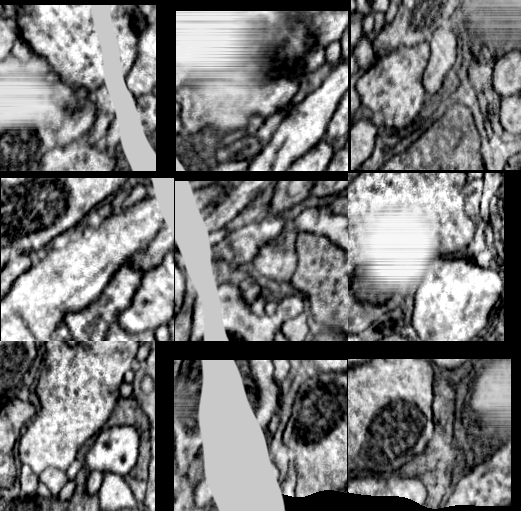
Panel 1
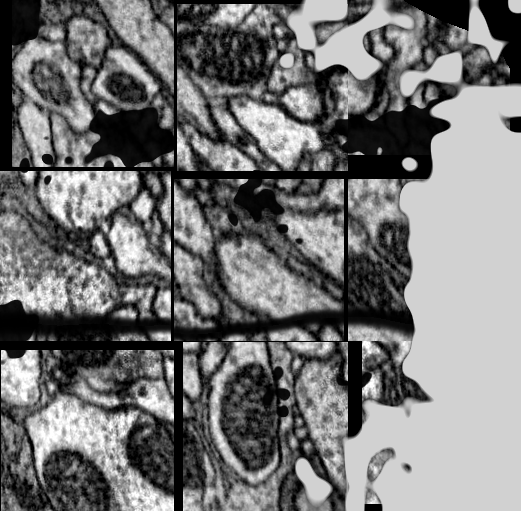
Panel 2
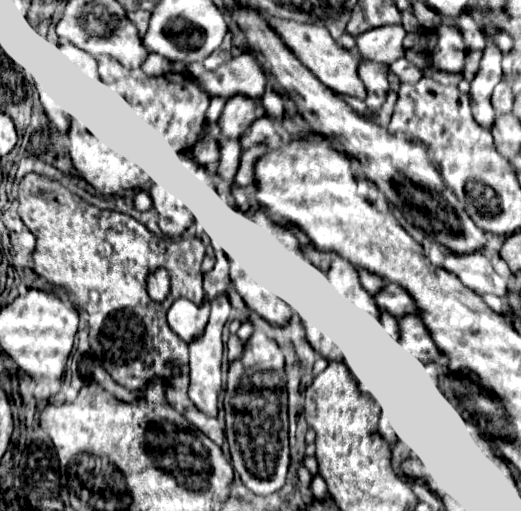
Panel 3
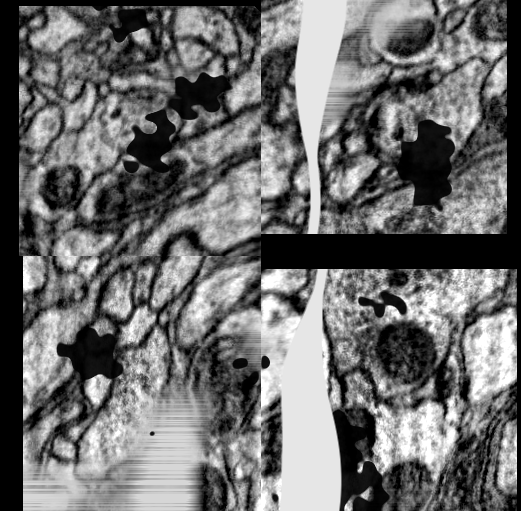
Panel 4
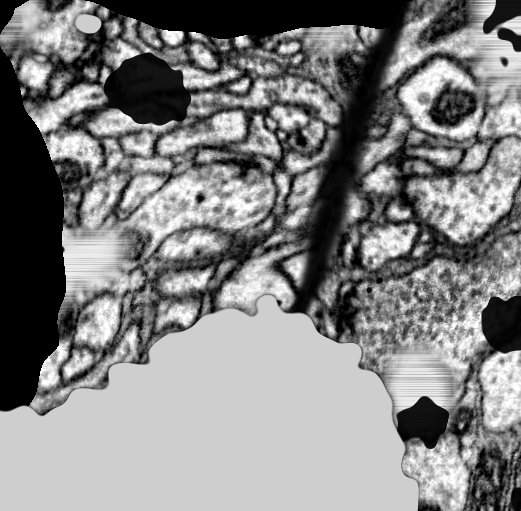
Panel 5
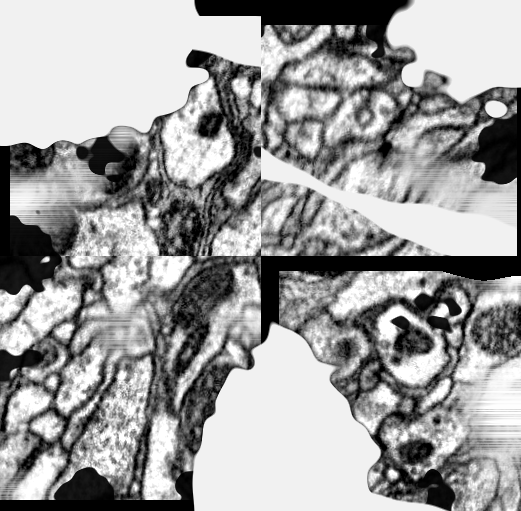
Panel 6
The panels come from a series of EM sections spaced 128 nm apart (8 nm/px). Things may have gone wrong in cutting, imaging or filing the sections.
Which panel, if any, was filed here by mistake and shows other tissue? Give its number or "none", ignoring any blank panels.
none

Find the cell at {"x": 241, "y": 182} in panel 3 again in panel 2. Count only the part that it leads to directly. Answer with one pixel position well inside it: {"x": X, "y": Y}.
{"x": 180, "y": 217}

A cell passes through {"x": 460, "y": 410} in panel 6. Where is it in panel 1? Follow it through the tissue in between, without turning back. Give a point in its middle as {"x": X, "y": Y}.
{"x": 395, "y": 85}

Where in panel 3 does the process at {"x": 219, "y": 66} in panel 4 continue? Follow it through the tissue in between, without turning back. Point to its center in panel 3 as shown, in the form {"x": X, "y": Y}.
{"x": 373, "y": 76}

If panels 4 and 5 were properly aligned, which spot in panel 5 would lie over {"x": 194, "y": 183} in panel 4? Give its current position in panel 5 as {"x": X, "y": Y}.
{"x": 284, "y": 248}

